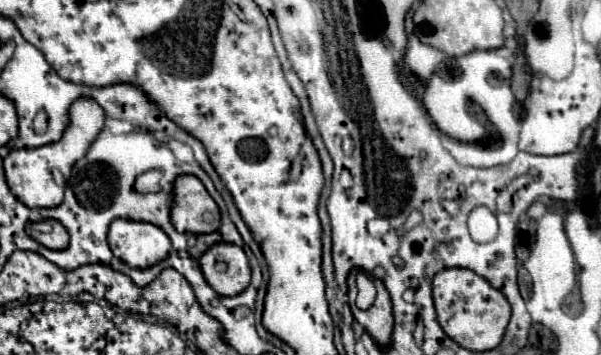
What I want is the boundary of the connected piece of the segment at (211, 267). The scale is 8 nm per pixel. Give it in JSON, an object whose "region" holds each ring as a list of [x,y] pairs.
{"region":[[[217,243],[201,255],[201,271],[205,281],[219,293],[233,297],[251,281],[251,267],[245,251],[239,245]]]}

